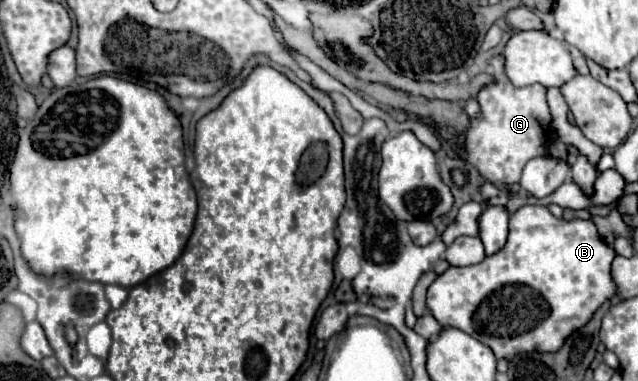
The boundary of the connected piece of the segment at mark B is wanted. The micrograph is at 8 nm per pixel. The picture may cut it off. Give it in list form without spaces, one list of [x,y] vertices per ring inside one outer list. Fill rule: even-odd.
[[[521,206],[517,212],[513,212],[509,216],[509,236],[507,236],[505,246],[499,252],[487,256],[483,262],[479,262],[475,266],[451,266],[441,276],[435,278],[435,282],[427,290],[427,310],[435,316],[435,320],[441,326],[459,328],[459,330],[467,332],[469,336],[473,336],[475,340],[489,346],[497,360],[501,360],[501,358],[513,360],[521,352],[535,352],[535,350],[537,352],[557,352],[575,330],[579,330],[581,326],[585,326],[585,322],[591,320],[591,316],[601,308],[603,302],[611,300],[617,294],[617,284],[611,276],[613,260],[615,260],[615,250],[599,236],[599,232],[597,232],[597,228],[591,220],[571,220],[571,222],[567,222],[563,218],[555,218],[549,212],[549,208],[545,208],[545,206]]]

